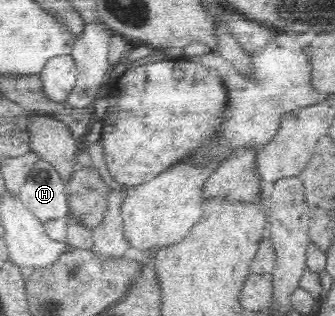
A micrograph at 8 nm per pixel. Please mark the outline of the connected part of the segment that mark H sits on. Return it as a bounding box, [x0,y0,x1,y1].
[18,158,68,223]

